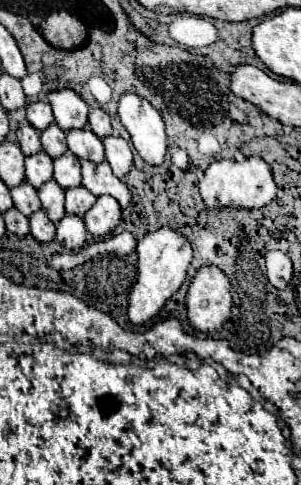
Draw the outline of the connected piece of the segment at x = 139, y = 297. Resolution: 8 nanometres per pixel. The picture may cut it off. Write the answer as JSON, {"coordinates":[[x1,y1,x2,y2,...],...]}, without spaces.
{"coordinates":[[160,227,158,231,148,233,144,239,138,241,138,277,136,285,128,295,128,311,126,311,126,317,132,325,144,325,162,311,166,301,184,283,190,261,192,261,192,247,188,239,184,239,170,227]]}

